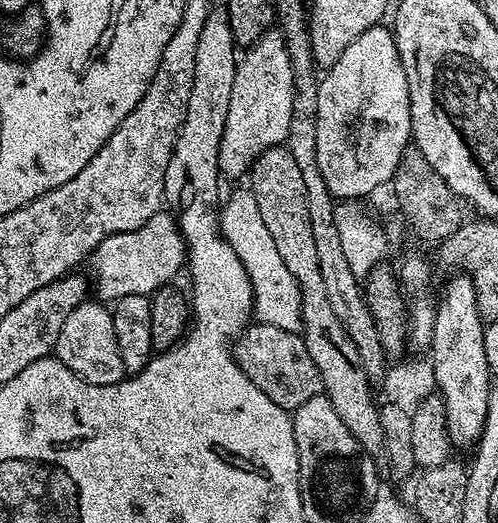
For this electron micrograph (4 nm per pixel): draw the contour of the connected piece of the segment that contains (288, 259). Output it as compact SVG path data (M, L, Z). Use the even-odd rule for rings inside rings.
M287 146L267 147L252 162L251 179L250 189L254 197L258 197L262 222L270 232L286 269L290 269L294 279L300 283L302 338L306 345L306 353L310 353L310 361L318 365L323 394L327 395L330 405L334 405L334 413L342 417L346 429L354 433L354 441L358 441L369 455L379 456L384 450L384 438L380 407L372 396L374 383L364 372L364 366L360 364L354 341L350 341L342 321L338 321L338 313L334 313L333 307L330 306L330 297L326 297L322 269L318 269L318 248L314 246L314 229L310 225L310 205L306 205L306 185Z

